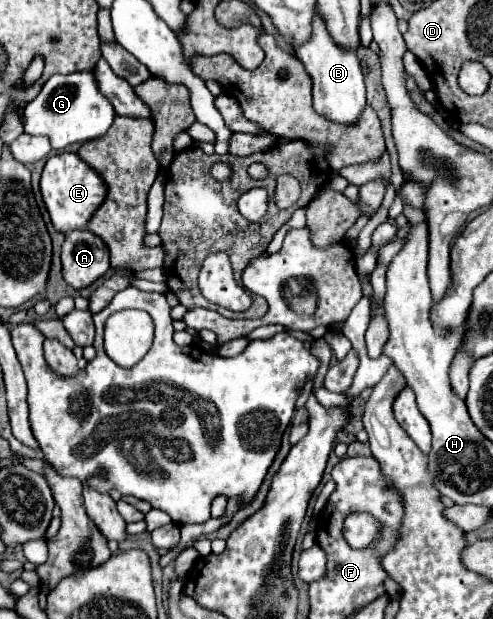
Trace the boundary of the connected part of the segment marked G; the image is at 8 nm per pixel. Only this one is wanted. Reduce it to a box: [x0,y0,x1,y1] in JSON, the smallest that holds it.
[22,72,114,150]

